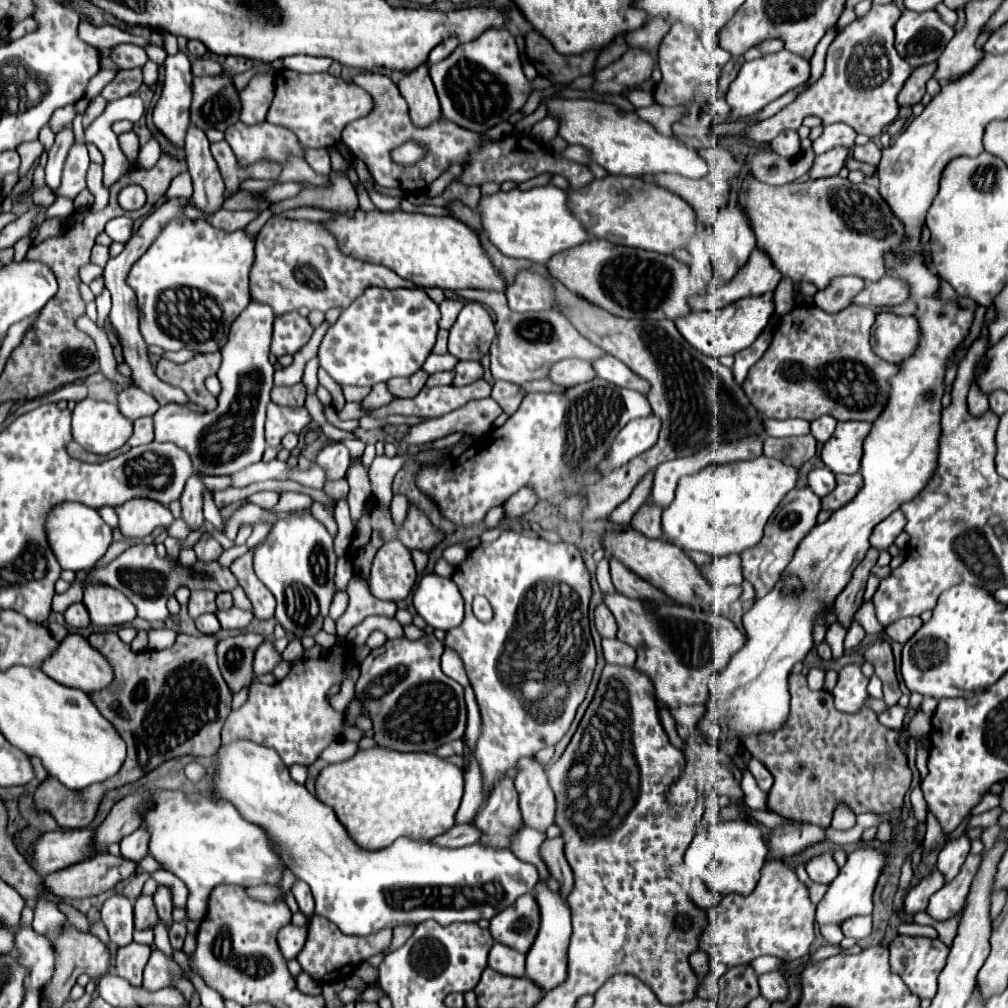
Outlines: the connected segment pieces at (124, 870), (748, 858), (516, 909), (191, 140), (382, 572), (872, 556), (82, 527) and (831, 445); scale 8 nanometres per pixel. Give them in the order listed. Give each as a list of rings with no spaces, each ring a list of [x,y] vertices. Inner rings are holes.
[[[103,851],[103,853],[97,853],[95,857],[83,861],[83,863],[77,863],[73,869],[61,869],[53,875],[47,875],[45,877],[45,885],[49,889],[51,895],[55,897],[61,897],[61,899],[81,899],[81,897],[89,897],[89,895],[99,895],[103,891],[109,891],[111,887],[115,887],[119,881],[125,881],[129,879],[135,869],[137,869],[139,863],[131,861],[131,859],[125,859],[121,855],[111,855],[109,851]]]
[[[715,811],[707,823],[707,833],[709,833],[709,839],[715,843],[715,853],[709,863],[705,883],[709,885],[709,889],[713,893],[717,893],[721,897],[727,893],[747,895],[755,889],[755,885],[759,881],[759,871],[769,853],[763,833],[753,821],[749,821],[745,817],[723,819],[719,813],[721,811]]]
[[[531,893],[519,897],[515,905],[503,909],[491,919],[491,935],[495,941],[509,945],[521,953],[527,953],[531,941],[535,939],[539,925],[539,907]]]
[[[193,123],[187,127],[185,133],[185,157],[189,165],[189,173],[193,179],[193,203],[203,213],[213,213],[221,209],[223,203],[223,177],[221,171],[211,157],[209,139],[203,129],[195,127]]]
[[[399,539],[387,541],[371,565],[371,595],[383,601],[401,601],[411,593],[415,579],[417,573],[409,549]]]
[[[871,547],[867,551],[865,559],[855,567],[855,573],[853,573],[851,581],[847,583],[847,587],[843,589],[843,593],[839,593],[839,597],[835,599],[835,615],[845,627],[849,627],[851,617],[855,615],[859,605],[863,603],[865,583],[871,573],[871,567],[877,563],[877,557],[879,557],[879,551],[875,547]]]
[[[67,503],[57,505],[51,511],[51,517],[47,517],[47,535],[51,541],[51,547],[55,549],[55,557],[59,559],[59,565],[63,569],[71,571],[87,571],[101,561],[113,543],[113,529],[101,519],[101,515],[83,505],[83,503]]]
[[[845,421],[837,423],[833,437],[823,445],[821,459],[833,473],[857,473],[861,469],[863,441],[871,433],[873,423]]]

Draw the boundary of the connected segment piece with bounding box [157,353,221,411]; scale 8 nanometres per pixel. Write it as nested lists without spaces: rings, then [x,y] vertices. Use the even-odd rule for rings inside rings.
[[[221,353],[195,355],[191,361],[183,365],[175,365],[167,359],[159,359],[157,377],[167,381],[169,385],[181,387],[187,393],[187,397],[203,411],[213,411],[217,407],[217,399],[205,389],[203,381],[209,375],[215,375],[219,371],[219,365],[221,365]]]

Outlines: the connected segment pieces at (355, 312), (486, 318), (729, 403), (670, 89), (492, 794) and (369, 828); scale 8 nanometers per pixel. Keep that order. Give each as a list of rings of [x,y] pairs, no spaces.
[[[369,287],[329,327],[319,345],[319,365],[339,385],[373,387],[421,369],[437,337],[439,307],[423,289]]]
[[[465,303],[449,331],[449,353],[459,361],[479,361],[495,337],[493,319],[479,303]]]
[[[555,281],[555,289],[555,305],[567,305],[565,315],[579,329],[579,333],[603,351],[621,359],[635,375],[649,383],[647,401],[663,423],[655,447],[643,453],[643,457],[635,457],[631,465],[617,469],[611,473],[611,477],[603,477],[603,481],[599,481],[599,489],[595,497],[591,497],[591,509],[587,509],[587,519],[605,519],[617,505],[627,501],[647,471],[657,469],[665,461],[693,455],[715,441],[733,443],[745,437],[765,435],[763,413],[751,405],[743,387],[735,381],[731,369],[723,367],[717,359],[693,349],[671,319],[621,319],[579,299],[559,281]]]
[[[681,21],[671,24],[665,39],[661,41],[658,51],[658,68],[663,73],[661,83],[653,91],[653,99],[657,105],[673,107],[673,105],[685,105],[691,99],[697,99],[697,103],[705,105],[717,87],[719,73],[724,65],[731,59],[730,53],[717,47],[705,47],[699,35]]]
[[[503,777],[493,785],[473,821],[479,829],[483,829],[481,843],[509,847],[507,837],[511,837],[511,833],[523,825],[511,777]]]
[[[365,749],[343,763],[327,765],[317,777],[317,797],[333,807],[351,839],[369,851],[391,845],[397,837],[435,839],[455,825],[455,813],[463,797],[463,771],[435,753],[399,753],[387,749]]]

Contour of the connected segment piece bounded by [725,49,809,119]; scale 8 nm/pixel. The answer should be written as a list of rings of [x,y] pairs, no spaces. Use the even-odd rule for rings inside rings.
[[[785,49],[775,55],[769,55],[769,57],[747,61],[747,63],[743,63],[739,75],[735,77],[735,81],[729,85],[729,89],[725,93],[725,101],[731,107],[729,117],[743,119],[743,117],[757,115],[765,105],[769,105],[771,101],[775,101],[783,93],[799,87],[807,79],[809,79],[809,61],[801,59],[793,53],[787,53]]]

